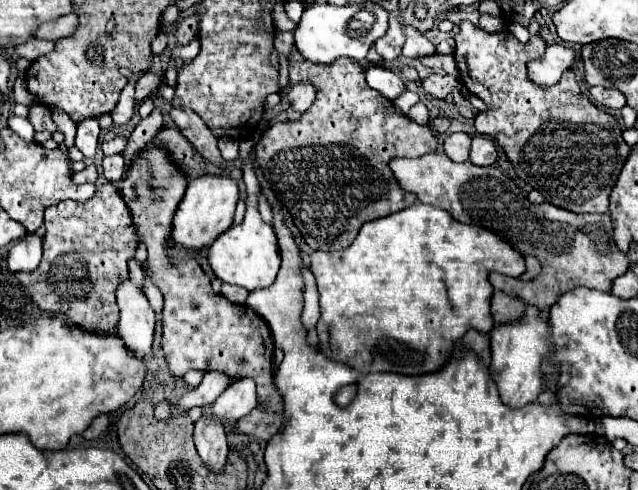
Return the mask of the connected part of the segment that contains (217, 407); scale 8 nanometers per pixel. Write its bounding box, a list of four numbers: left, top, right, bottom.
[211,378,257,422]

